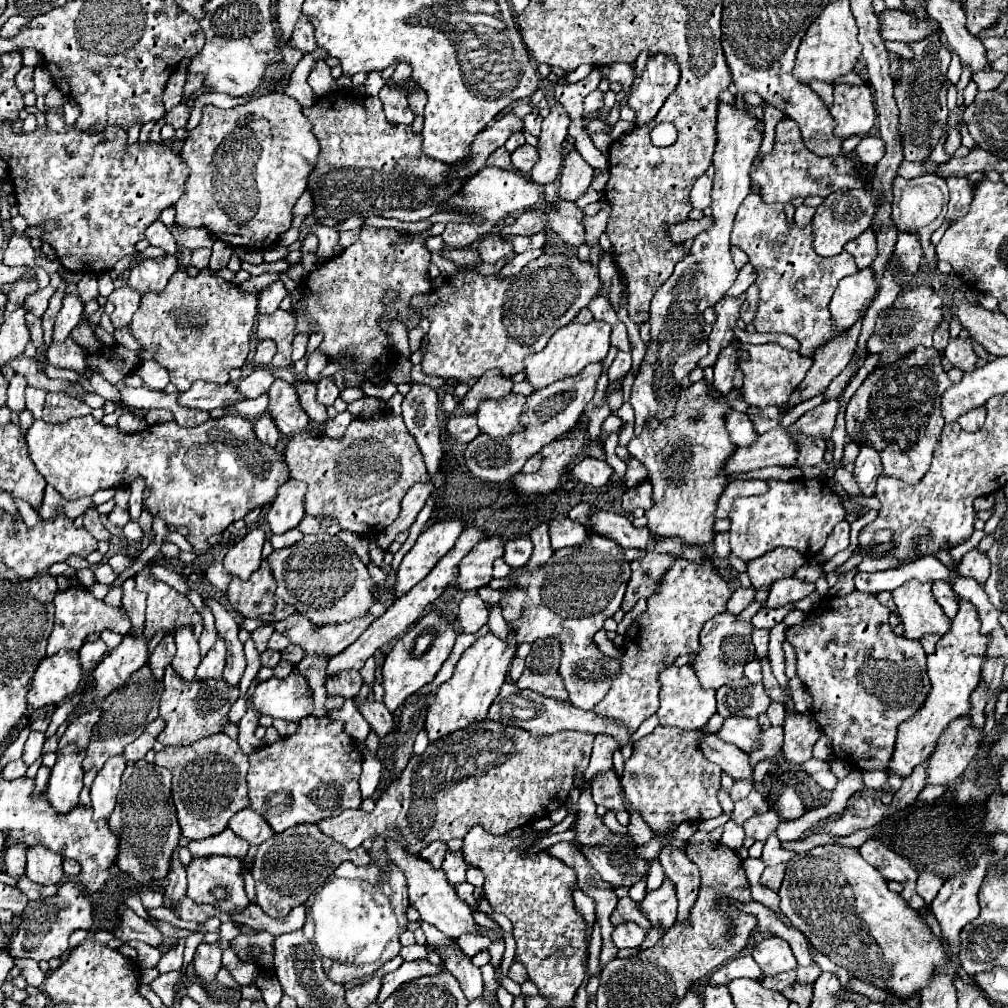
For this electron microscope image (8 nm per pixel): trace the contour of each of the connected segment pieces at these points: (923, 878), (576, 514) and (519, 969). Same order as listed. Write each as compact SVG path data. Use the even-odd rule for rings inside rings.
M922 871L922 873L918 875L918 887L916 887L916 891L918 891L918 895L930 905L930 903L934 901L934 897L938 895L938 891L940 891L942 885L944 885L944 877L940 877L938 873Z
M578 503L576 507L573 507L570 510L568 517L574 521L580 521L582 525L586 525L586 519L588 519L590 509L594 509L594 507L592 507L592 505L588 505L588 503Z
M518 962L512 963L510 971L508 971L508 977L520 985L528 979L525 967Z

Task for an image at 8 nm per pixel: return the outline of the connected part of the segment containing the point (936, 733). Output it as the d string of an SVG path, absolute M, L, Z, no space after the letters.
M960 599L958 615L952 619L952 629L936 643L936 651L928 657L928 675L932 681L930 695L926 697L926 703L922 705L922 711L914 715L914 719L908 719L898 727L898 739L896 739L896 751L894 759L890 761L888 773L898 773L902 777L910 775L912 769L926 761L926 757L934 751L938 745L940 735L944 729L958 717L970 713L970 693L980 683L980 673L986 663L986 651L990 645L990 635L980 633L980 615L972 601Z

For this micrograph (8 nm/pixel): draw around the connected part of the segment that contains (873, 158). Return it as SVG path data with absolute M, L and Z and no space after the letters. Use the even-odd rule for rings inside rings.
M866 135L858 147L854 149L856 153L856 159L870 165L870 163L878 163L878 159L882 159L884 155L884 147L882 147L882 139L880 137L872 137L872 135Z

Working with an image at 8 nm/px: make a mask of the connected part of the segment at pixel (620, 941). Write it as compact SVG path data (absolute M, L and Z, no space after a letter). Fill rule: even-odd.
M622 923L612 931L612 941L618 949L624 947L640 947L644 941L646 933L642 927L638 927L636 923Z

